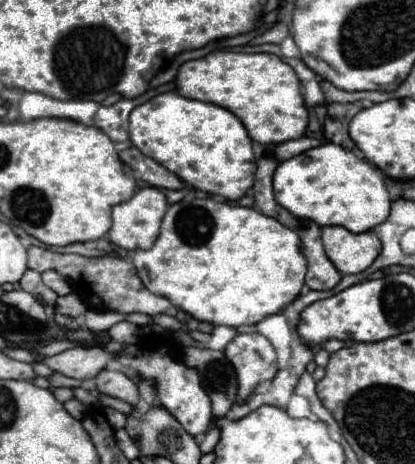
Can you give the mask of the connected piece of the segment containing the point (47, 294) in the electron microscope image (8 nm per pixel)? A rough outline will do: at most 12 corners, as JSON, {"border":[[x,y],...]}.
{"border":[[27,270],[19,284],[25,292],[55,304],[57,294],[37,270]]}

